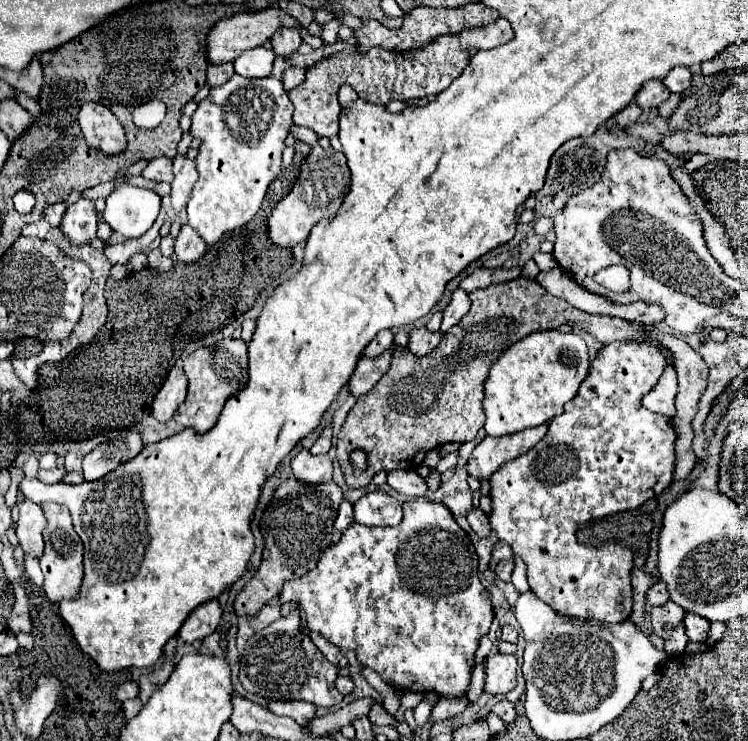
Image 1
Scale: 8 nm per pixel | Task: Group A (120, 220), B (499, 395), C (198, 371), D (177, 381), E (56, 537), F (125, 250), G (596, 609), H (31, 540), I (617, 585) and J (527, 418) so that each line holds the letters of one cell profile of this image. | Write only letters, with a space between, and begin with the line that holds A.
A
B J
C
D
E
F
G I
H

